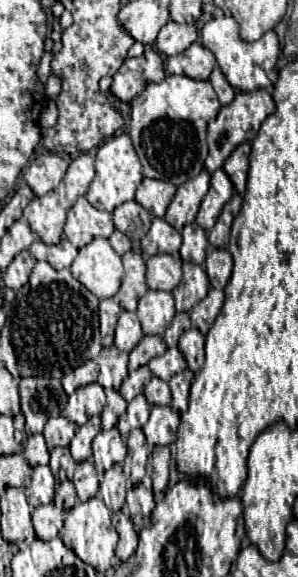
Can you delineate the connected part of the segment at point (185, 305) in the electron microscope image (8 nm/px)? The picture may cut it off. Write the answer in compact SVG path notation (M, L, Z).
M185 261L182 264L182 272L182 279L173 291L173 297L175 297L176 311L188 312L207 295L209 279L203 267L195 263Z

